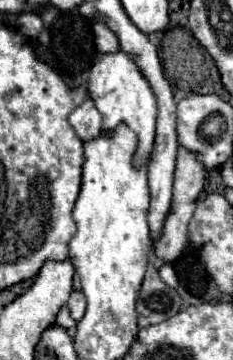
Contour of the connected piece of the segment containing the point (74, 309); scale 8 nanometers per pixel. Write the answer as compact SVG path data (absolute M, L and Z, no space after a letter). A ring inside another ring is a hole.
M73 291L71 297L69 297L69 311L71 311L71 317L75 321L81 321L83 315L85 315L85 297L81 291Z

